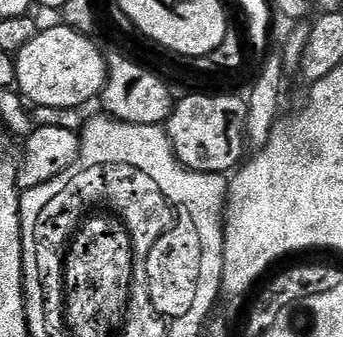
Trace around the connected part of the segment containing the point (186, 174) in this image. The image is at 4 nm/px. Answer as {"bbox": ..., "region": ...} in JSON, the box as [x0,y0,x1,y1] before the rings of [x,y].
{"bbox":[20,117,228,267],"region":[[[101,117],[102,119],[87,118],[86,126],[80,132],[81,145],[78,156],[73,165],[64,169],[60,177],[52,177],[44,185],[36,189],[21,192],[20,217],[26,215],[26,235],[34,235],[34,215],[46,207],[46,199],[54,199],[54,191],[62,191],[62,186],[73,179],[78,169],[93,167],[95,163],[104,165],[109,162],[133,163],[142,173],[155,179],[161,191],[170,195],[168,202],[171,208],[183,207],[192,213],[194,223],[197,224],[201,234],[201,243],[206,243],[206,251],[210,251],[210,267],[218,267],[218,223],[224,219],[226,209],[226,188],[228,179],[226,175],[209,175],[203,171],[188,169],[178,160],[172,149],[169,137],[161,126],[136,125],[135,123],[122,123],[118,119]]]}

